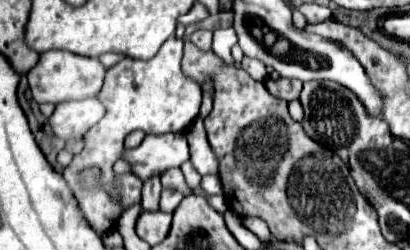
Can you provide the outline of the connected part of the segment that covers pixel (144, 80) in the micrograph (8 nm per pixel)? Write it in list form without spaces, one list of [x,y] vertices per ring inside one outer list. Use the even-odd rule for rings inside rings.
[[[172,36],[162,44],[160,52],[152,60],[144,62],[144,60],[124,58],[116,66],[106,70],[106,80],[98,94],[98,98],[106,106],[106,116],[86,132],[84,150],[76,154],[74,160],[64,170],[64,178],[70,184],[78,200],[78,206],[82,208],[90,226],[100,234],[110,230],[110,226],[114,226],[114,216],[118,216],[118,212],[114,212],[114,204],[110,204],[110,196],[106,194],[104,184],[108,184],[114,178],[112,166],[120,158],[120,152],[124,148],[124,138],[134,130],[144,130],[146,134],[184,132],[198,116],[202,90],[196,80],[190,80],[182,72],[180,68],[182,50],[184,50],[184,40]],[[94,166],[100,168],[100,186],[92,190],[82,188],[80,172]]]

